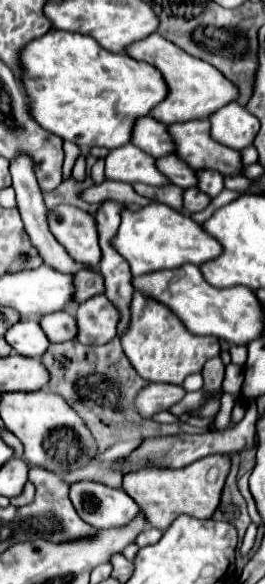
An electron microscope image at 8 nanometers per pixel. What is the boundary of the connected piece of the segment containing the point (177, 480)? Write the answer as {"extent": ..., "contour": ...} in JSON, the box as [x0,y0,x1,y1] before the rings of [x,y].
{"extent":[124,455,230,531],"contour":[[[208,455],[180,469],[144,469],[124,477],[124,491],[148,513],[148,523],[166,531],[172,521],[188,513],[196,519],[210,519],[220,505],[224,481],[230,473],[230,455]]]}

